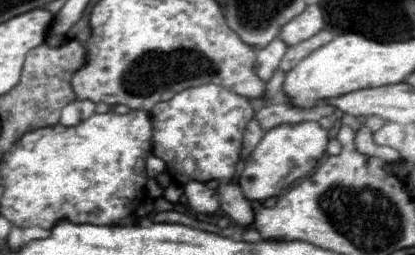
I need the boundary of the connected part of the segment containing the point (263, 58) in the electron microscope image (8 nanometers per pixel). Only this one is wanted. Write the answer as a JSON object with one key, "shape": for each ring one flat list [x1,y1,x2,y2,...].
{"shape":[[279,35,273,39,273,43,263,47,261,51,257,51,257,63,255,63,257,77,263,81,269,81,273,77,273,73,277,71,277,65,283,59,285,51,287,51,287,45,281,43]]}

